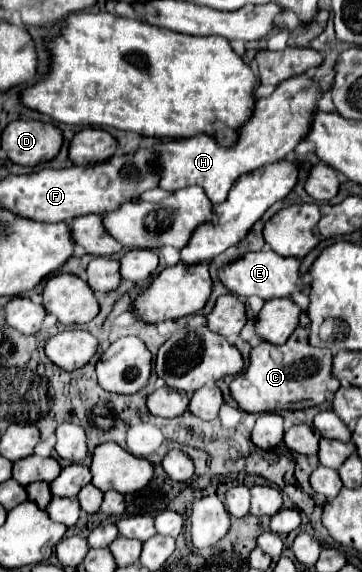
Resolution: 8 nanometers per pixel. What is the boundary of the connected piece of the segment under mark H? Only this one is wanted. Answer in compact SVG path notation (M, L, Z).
M299 74L293 76L285 82L281 82L277 86L277 90L267 96L267 98L259 98L253 110L253 118L249 118L249 122L241 128L239 132L239 142L235 148L221 148L213 142L213 138L209 138L207 134L197 134L193 138L185 138L185 140L169 140L165 144L161 144L157 148L157 166L161 166L161 188L165 190L179 190L185 186L201 186L205 190L205 194L209 196L209 200L213 204L221 204L227 200L227 194L233 186L233 182L241 176L247 174L255 168L261 168L263 164L271 164L271 162L279 162L283 158L287 158L295 146L309 134L311 130L311 122L313 122L313 114L319 110L317 102L323 98L325 90L317 84L317 80L313 80L309 74Z

